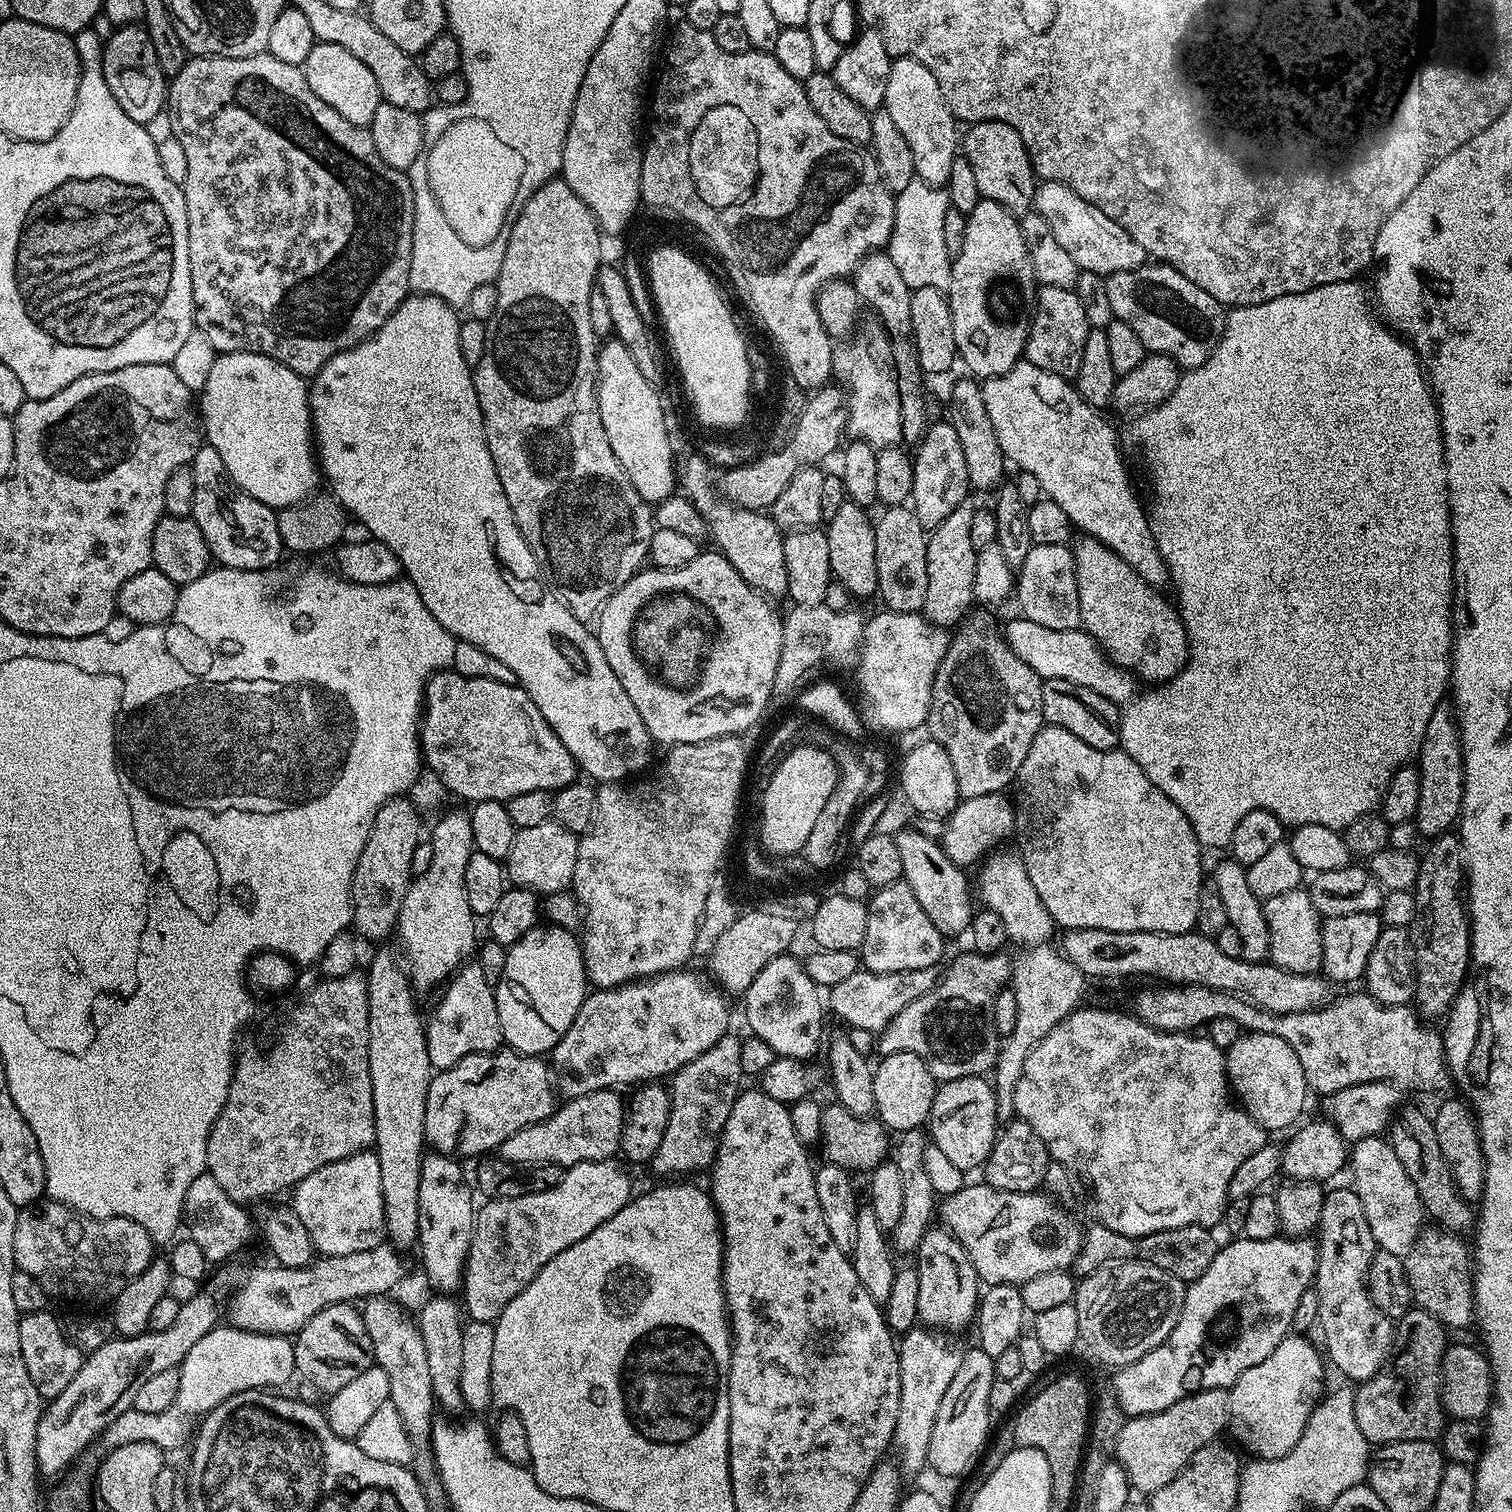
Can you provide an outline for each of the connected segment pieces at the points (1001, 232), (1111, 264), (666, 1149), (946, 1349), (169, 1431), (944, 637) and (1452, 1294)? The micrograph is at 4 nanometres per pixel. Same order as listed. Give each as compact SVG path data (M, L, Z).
M981 199L978 206L968 215L966 238L962 241L962 254L951 261L952 281L946 291L950 314L954 322L954 342L956 355L976 378L1001 376L1006 374L1024 355L1028 341L1028 331L1032 325L1032 313L1036 310L1038 285L1036 275L1022 238L1022 230L1017 217L998 202Z
M1045 180L1037 187L1034 211L1046 218L1050 230L1054 230L1054 238L1066 249L1066 254L1074 258L1081 272L1096 272L1106 278L1118 270L1134 270L1141 268L1146 262L1146 253L1118 222L1106 218L1098 206L1086 202L1070 186L1057 180Z
M735 1034L723 1036L717 1044L710 1046L706 1054L698 1054L686 1066L682 1066L670 1077L670 1099L672 1113L662 1138L662 1146L650 1161L653 1168L664 1178L684 1178L687 1172L700 1172L711 1169L716 1158L716 1146L723 1132L730 1110L741 1091L741 1077L732 1076L728 1080L728 1064L738 1066L742 1050L741 1037Z
M917 1326L903 1333L898 1344L900 1413L890 1448L893 1453L896 1451L895 1463L905 1473L916 1472L927 1465L930 1438L934 1434L934 1418L938 1418L938 1406L942 1406L942 1398L960 1365L961 1353L956 1352L955 1346L948 1340L951 1339L939 1331Z
M231 1326L210 1329L206 1338L201 1338L180 1363L180 1381L174 1402L170 1402L170 1406L158 1414L142 1414L137 1408L127 1408L104 1429L102 1441L104 1440L105 1449L111 1450L126 1442L143 1440L154 1440L159 1448L165 1450L178 1447L188 1434L191 1435L194 1421L214 1411L226 1398L251 1388L276 1390L279 1389L276 1388L279 1384L286 1383L294 1376L296 1359L292 1346L293 1341L287 1335L272 1336L268 1332L247 1332Z
M880 610L876 617L864 626L864 638L855 657L856 688L860 691L859 713L869 729L881 728L884 732L899 734L911 727L925 723L932 701L934 678L944 655L948 650L950 636L943 628L928 623L920 612L889 612Z
M1428 1226L1421 1231L1414 1246L1402 1257L1404 1274L1412 1291L1415 1307L1424 1308L1445 1329L1472 1328L1476 1315L1476 1297L1472 1294L1473 1263L1470 1248L1459 1235L1439 1226Z

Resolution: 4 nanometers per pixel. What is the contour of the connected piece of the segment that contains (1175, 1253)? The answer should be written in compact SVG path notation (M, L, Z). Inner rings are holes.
M1103 1226L1095 1227L1083 1233L1078 1257L1079 1267L1099 1269L1109 1262L1139 1258L1157 1264L1159 1268L1164 1268L1182 1281L1191 1282L1206 1274L1206 1266L1214 1262L1218 1251L1218 1243L1216 1244L1215 1238L1212 1237L1213 1233L1202 1226L1182 1226L1171 1228L1168 1232L1155 1232L1149 1236L1135 1238L1112 1232Z

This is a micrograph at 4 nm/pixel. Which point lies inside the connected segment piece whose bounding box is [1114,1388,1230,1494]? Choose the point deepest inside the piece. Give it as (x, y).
(1157, 1446)

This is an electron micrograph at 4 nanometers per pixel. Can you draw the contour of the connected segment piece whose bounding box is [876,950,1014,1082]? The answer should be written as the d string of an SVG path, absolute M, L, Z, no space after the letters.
M1007 951L992 956L965 952L965 956L958 957L942 972L929 992L922 994L922 998L914 998L879 1033L876 1052L881 1057L899 1052L918 1054L938 1082L984 1076L995 1069L1002 1040L996 1035L992 997L994 989L1003 989L1011 981L1014 960Z

